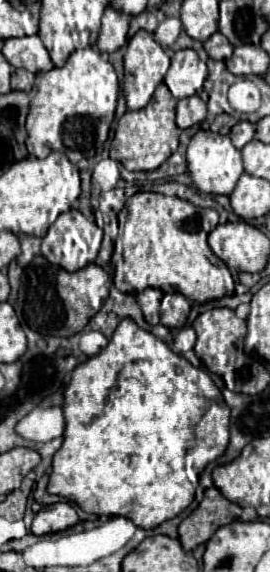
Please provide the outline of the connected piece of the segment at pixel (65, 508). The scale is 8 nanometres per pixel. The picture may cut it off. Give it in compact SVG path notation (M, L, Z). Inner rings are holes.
M57 502L51 506L43 506L31 524L31 532L35 536L45 536L45 534L53 534L53 532L61 532L73 524L77 524L79 516L75 512L75 508L67 502Z

